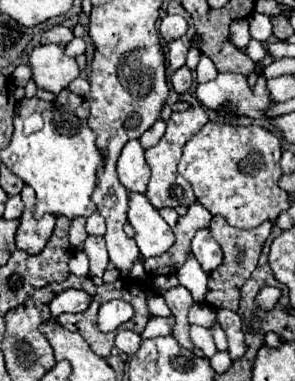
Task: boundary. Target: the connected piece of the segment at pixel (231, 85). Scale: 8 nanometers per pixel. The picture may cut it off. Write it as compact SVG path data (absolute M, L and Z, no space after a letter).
M233 72L219 74L215 80L211 80L211 82L205 82L205 84L199 84L199 86L197 86L197 98L199 98L199 102L201 102L203 106L207 106L207 108L211 108L211 110L221 110L221 108L225 106L225 102L229 102L229 104L231 104L231 110L229 110L229 114L241 114L241 116L249 116L249 118L263 118L263 120L267 120L267 118L263 116L263 110L265 110L267 106L271 106L269 92L267 92L265 78L263 78L263 76L259 76L257 84L251 88L251 86L249 86L249 82L247 82L247 78L245 78L243 74L233 74Z

